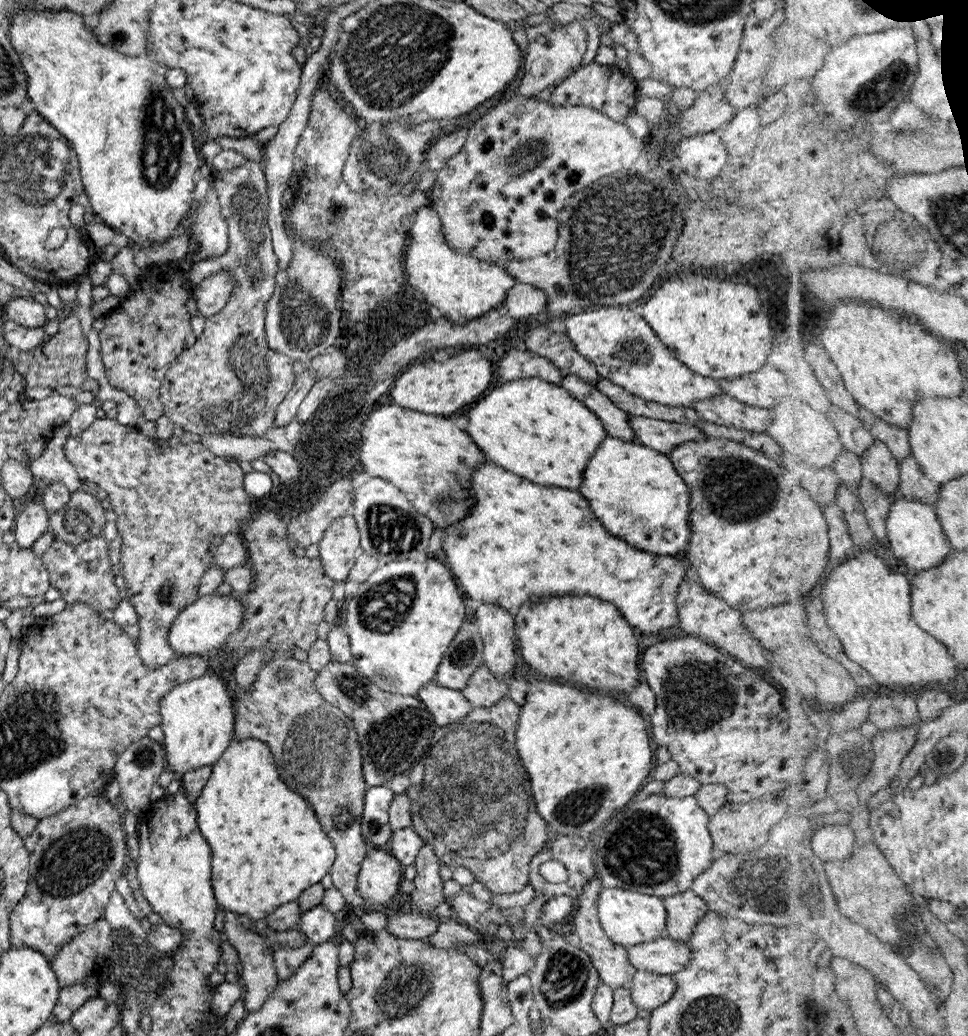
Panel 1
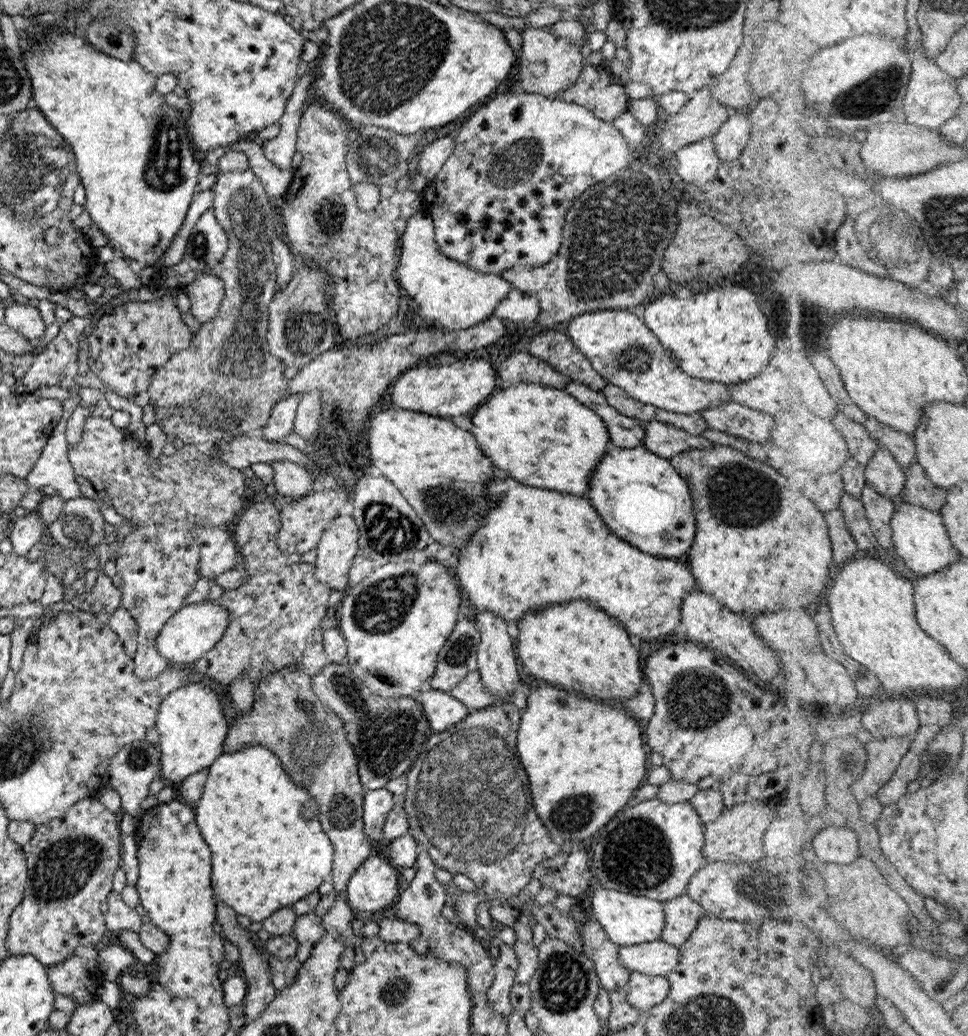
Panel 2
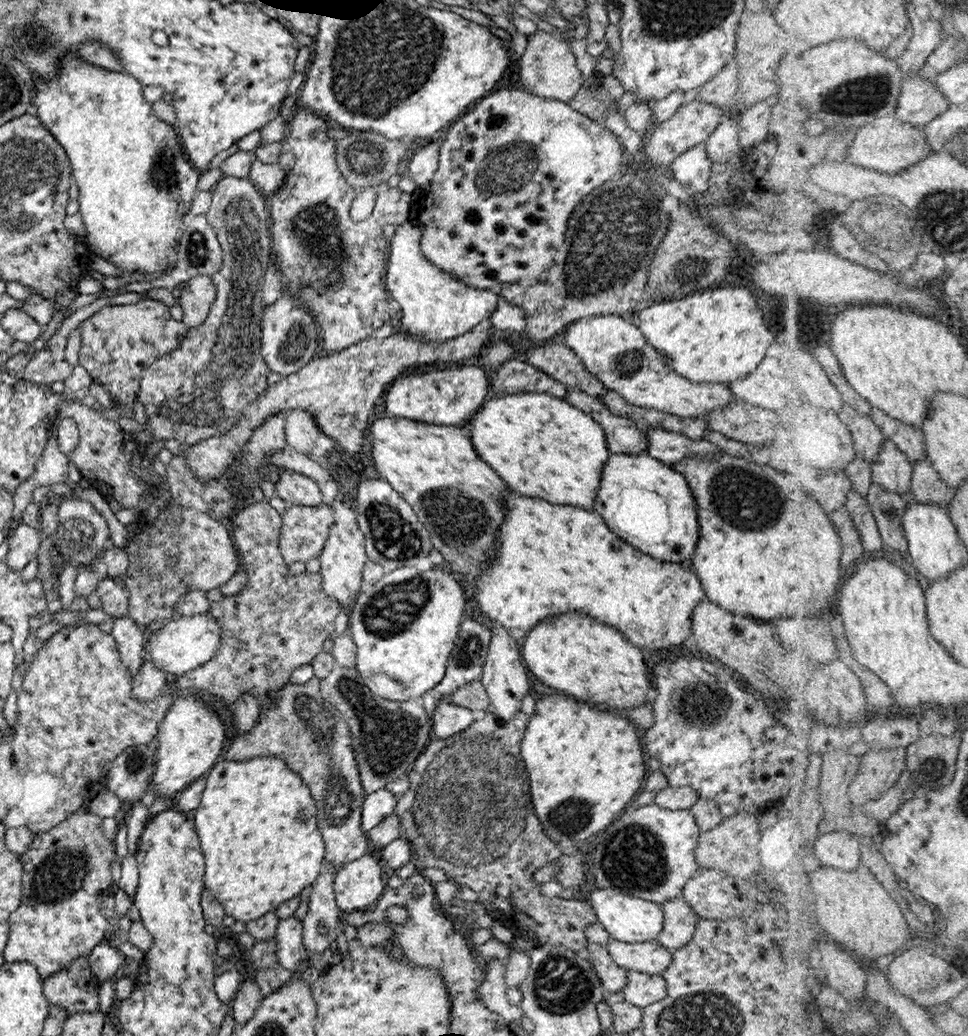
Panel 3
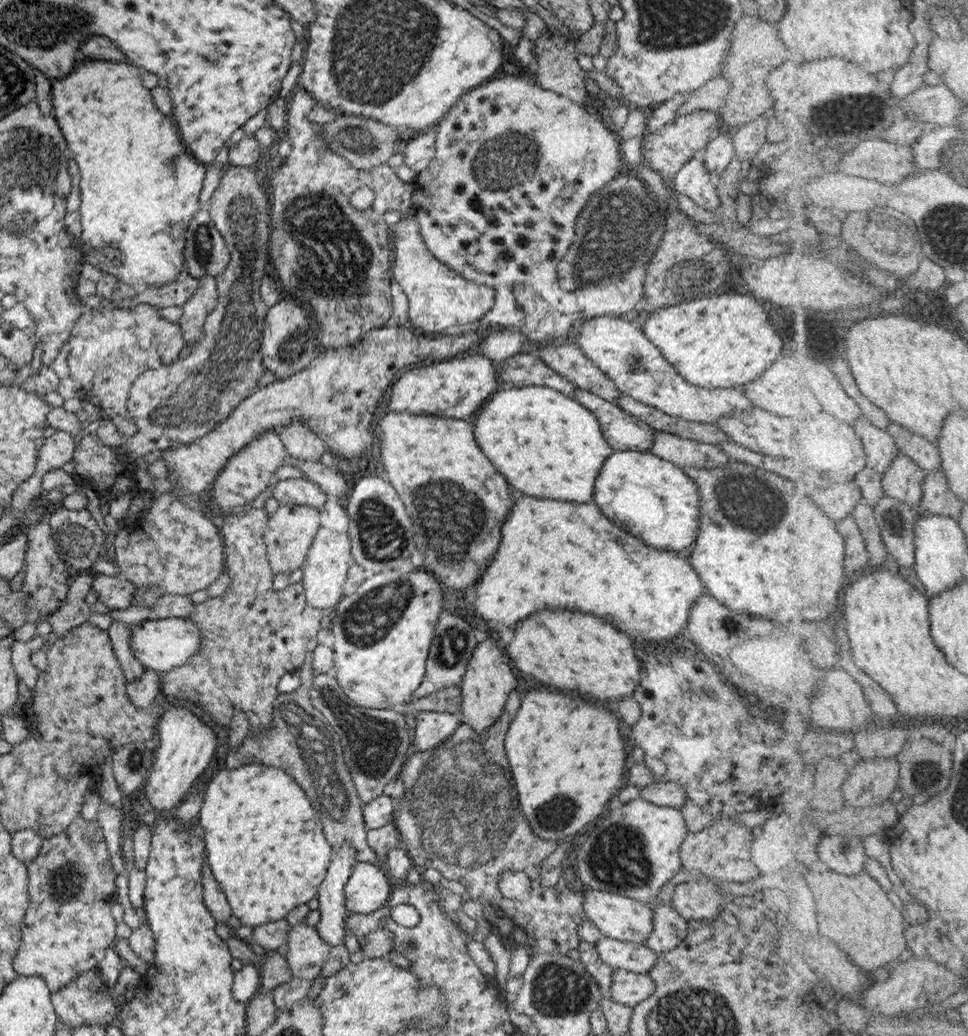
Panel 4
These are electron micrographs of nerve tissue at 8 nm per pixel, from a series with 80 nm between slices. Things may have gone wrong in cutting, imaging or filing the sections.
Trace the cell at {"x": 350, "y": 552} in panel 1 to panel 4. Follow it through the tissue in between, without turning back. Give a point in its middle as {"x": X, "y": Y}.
{"x": 325, "y": 567}

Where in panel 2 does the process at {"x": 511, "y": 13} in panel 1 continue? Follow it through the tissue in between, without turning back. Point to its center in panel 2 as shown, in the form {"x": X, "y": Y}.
{"x": 471, "y": 0}

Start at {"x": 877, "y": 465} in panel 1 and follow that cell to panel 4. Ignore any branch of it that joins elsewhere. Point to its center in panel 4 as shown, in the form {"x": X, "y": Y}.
{"x": 905, "y": 481}

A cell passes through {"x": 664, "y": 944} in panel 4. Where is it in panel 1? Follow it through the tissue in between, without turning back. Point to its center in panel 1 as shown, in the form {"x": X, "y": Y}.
{"x": 683, "y": 911}

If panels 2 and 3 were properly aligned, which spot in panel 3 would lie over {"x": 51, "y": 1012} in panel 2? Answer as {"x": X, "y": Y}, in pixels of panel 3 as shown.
{"x": 50, "y": 1013}

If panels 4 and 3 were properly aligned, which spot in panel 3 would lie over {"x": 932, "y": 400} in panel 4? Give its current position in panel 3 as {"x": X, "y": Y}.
{"x": 921, "y": 394}

